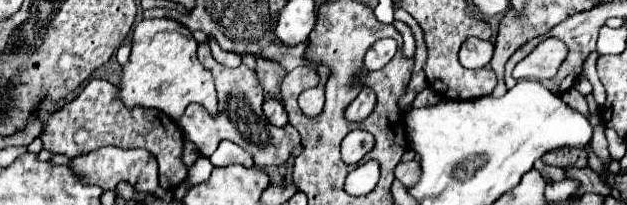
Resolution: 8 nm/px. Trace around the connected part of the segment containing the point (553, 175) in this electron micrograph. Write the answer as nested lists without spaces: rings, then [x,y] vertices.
[[[541,159],[535,162],[535,169],[539,169],[539,173],[543,175],[543,179],[547,183],[553,183],[553,181],[559,181],[559,179],[565,179],[565,171],[561,167],[553,167],[553,165],[545,165]]]

